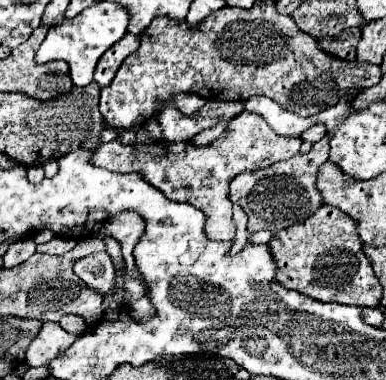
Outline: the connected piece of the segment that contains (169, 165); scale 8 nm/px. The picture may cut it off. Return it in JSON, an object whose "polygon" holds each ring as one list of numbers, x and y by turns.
{"polygon":[[243,112,239,117,231,119,219,139,215,139,209,145,195,145,191,141,181,143,169,143,169,141,157,141,157,143,139,143,139,145,121,145,119,141,103,143,95,153,95,165,105,167,115,173,139,173,147,183,151,183,155,189,165,193,171,201,191,203,199,211,205,213,205,235,211,241,231,241,235,237,235,223,231,219,231,201,229,201,229,183,235,175,247,171,247,169,265,169,271,167,277,161,285,161,299,153,301,139,299,137,281,137,277,135,266,121,255,113]]}

